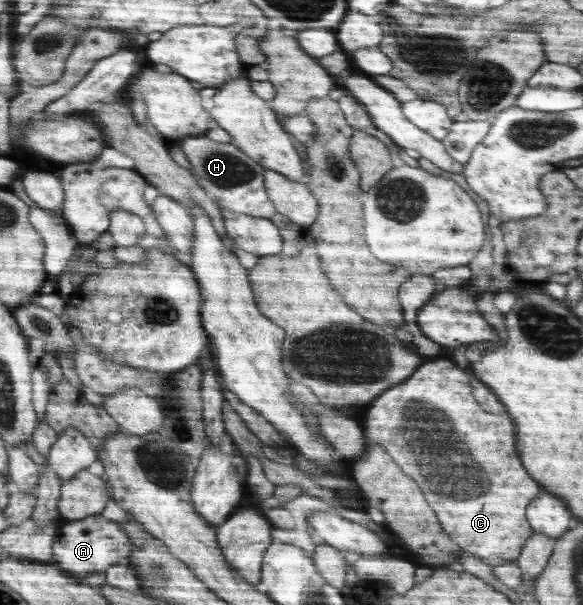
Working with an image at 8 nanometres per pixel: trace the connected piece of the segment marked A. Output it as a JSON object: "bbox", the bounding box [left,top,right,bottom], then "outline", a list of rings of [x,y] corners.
{"bbox":[52,514,131,581],"outline":[[[101,514],[85,518],[74,523],[63,522],[58,529],[58,538],[52,548],[52,563],[80,581],[85,579],[88,573],[106,571],[108,566],[124,562],[131,550],[130,539],[125,531],[116,525],[116,522],[108,521]]]}

